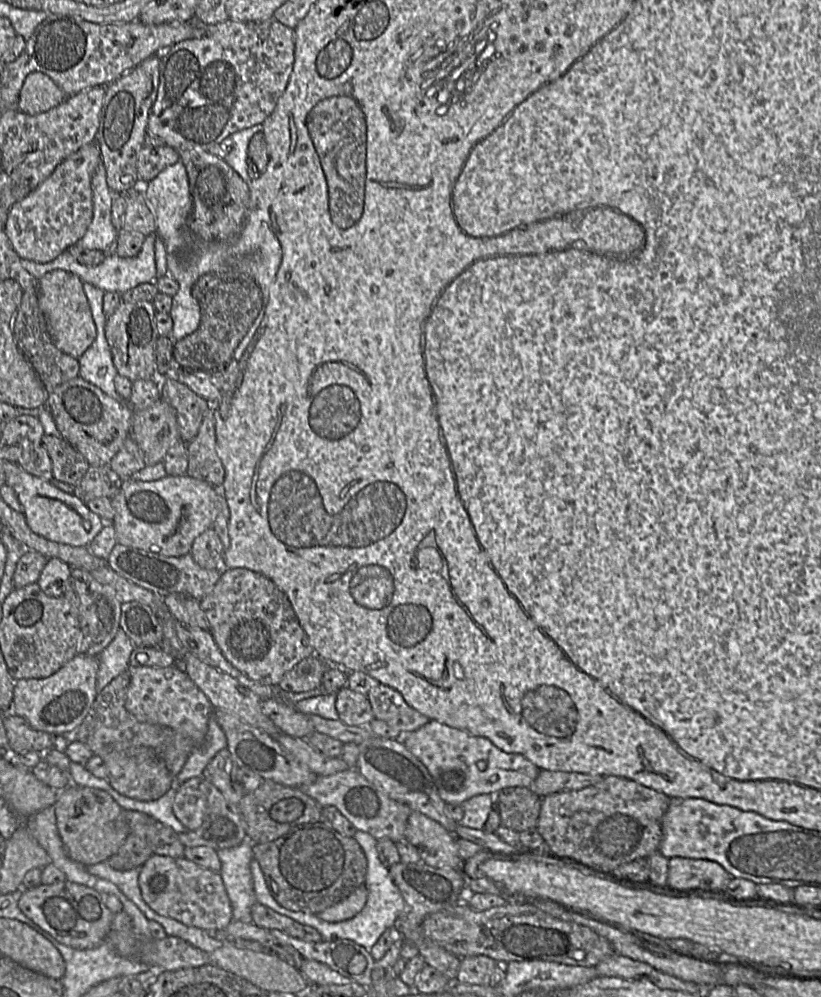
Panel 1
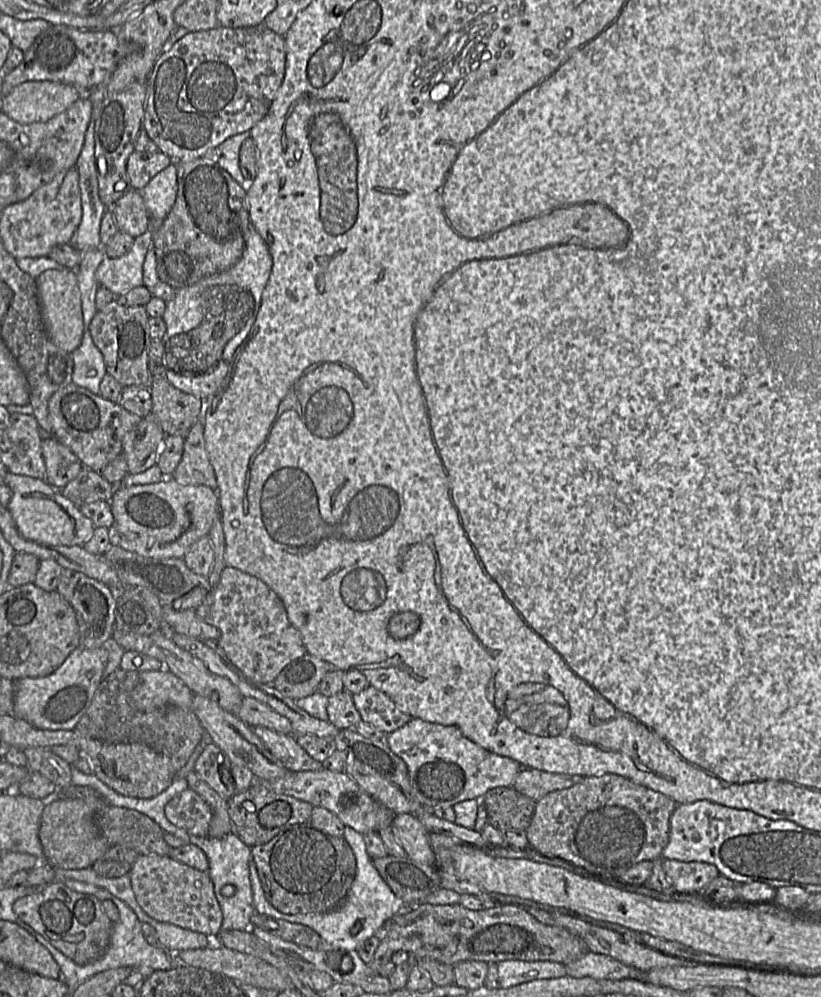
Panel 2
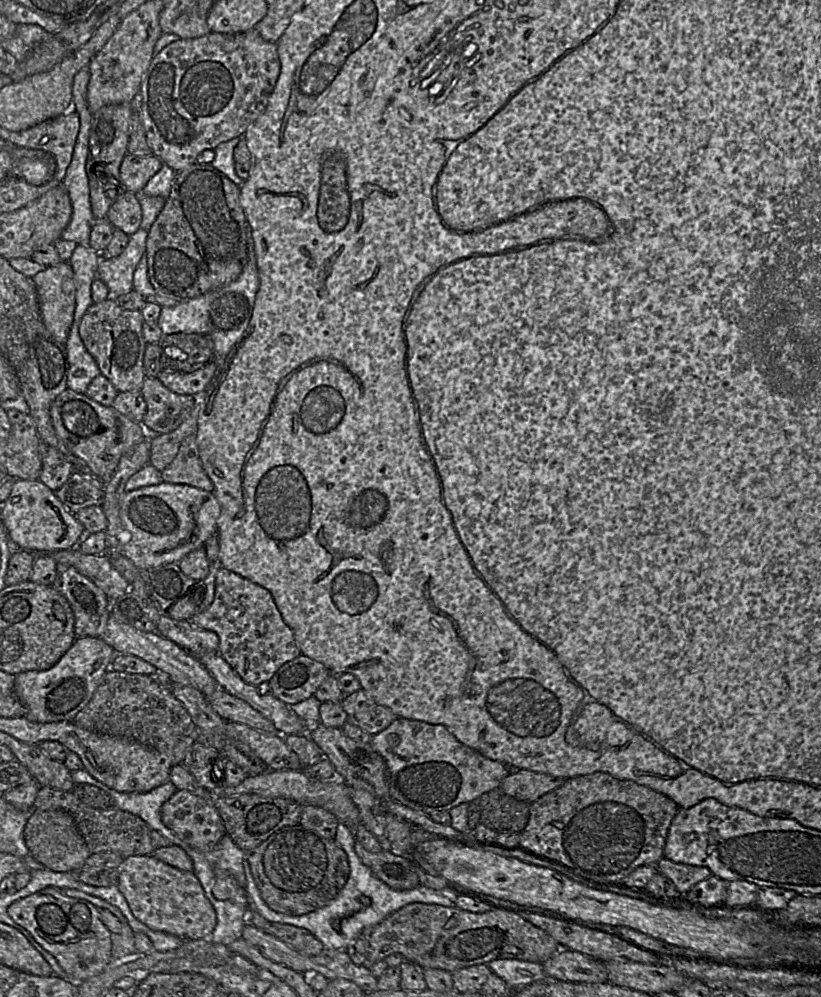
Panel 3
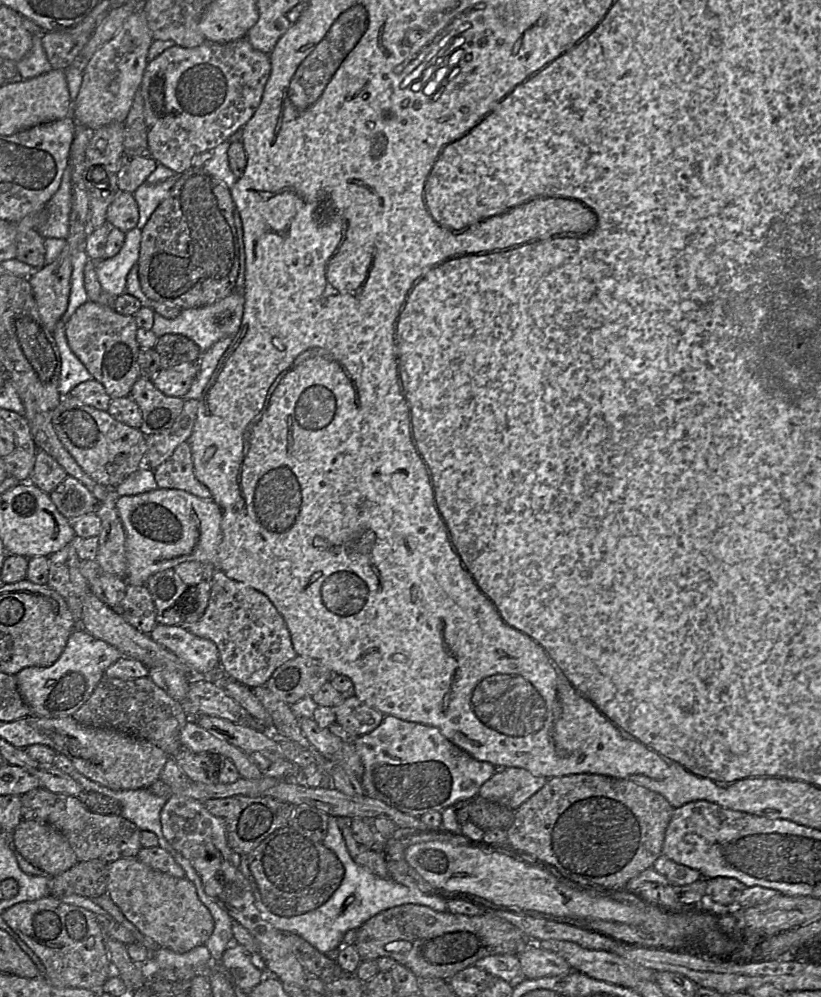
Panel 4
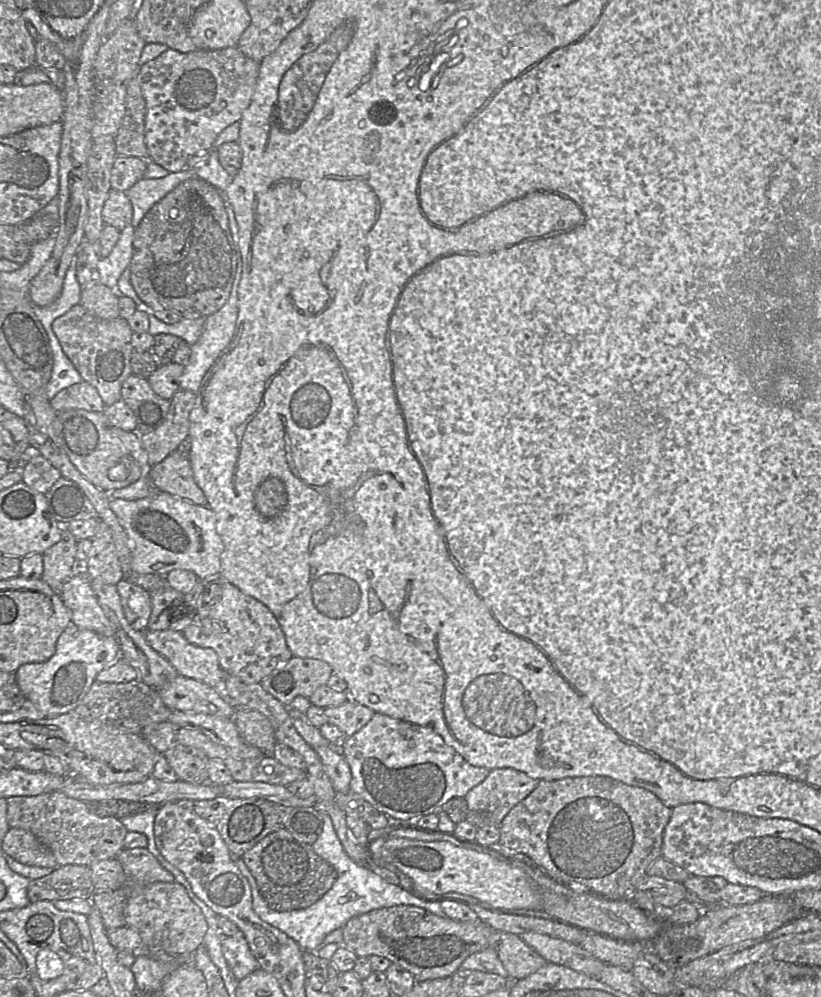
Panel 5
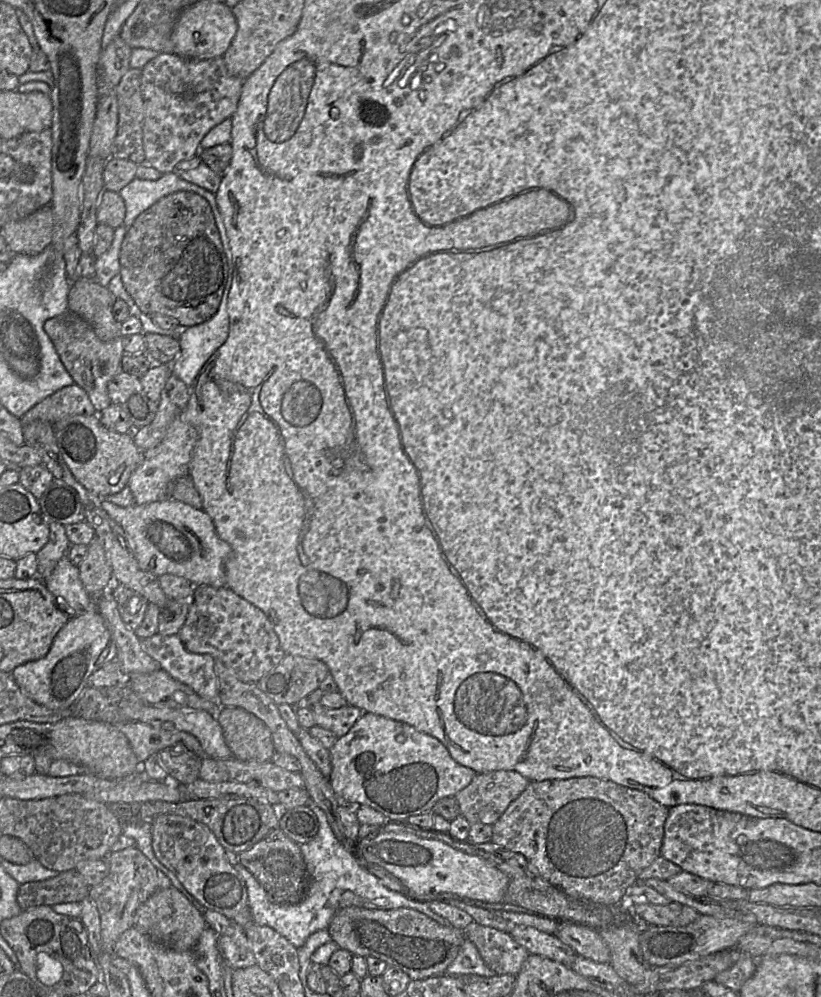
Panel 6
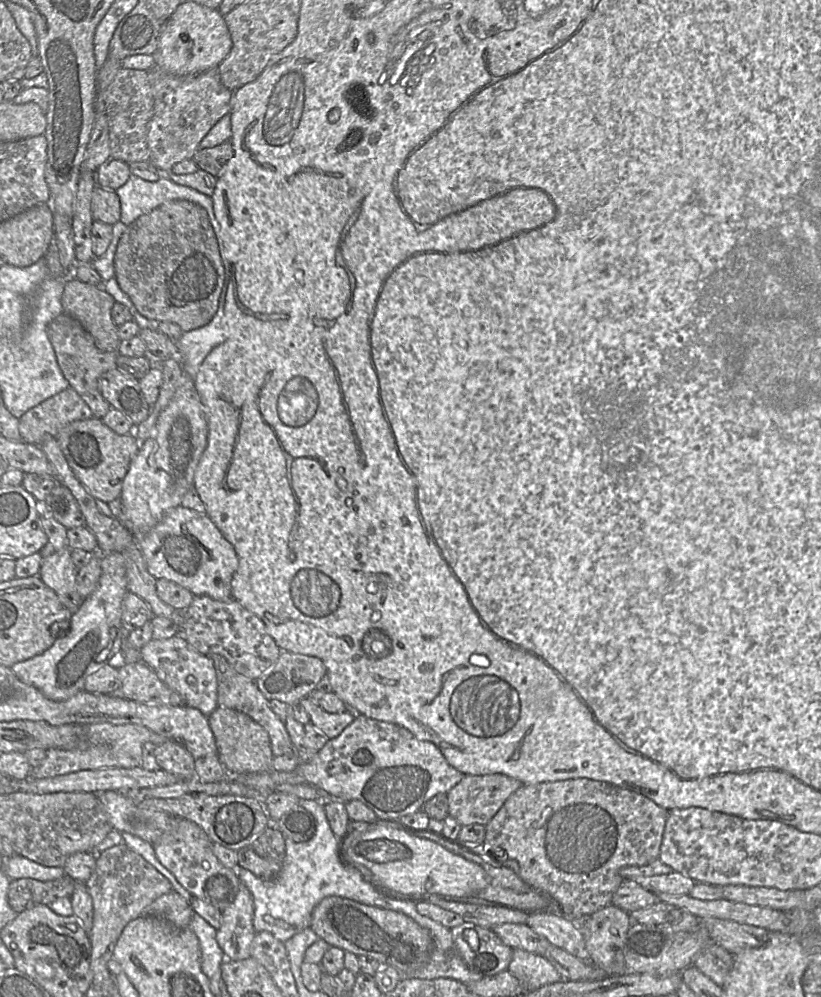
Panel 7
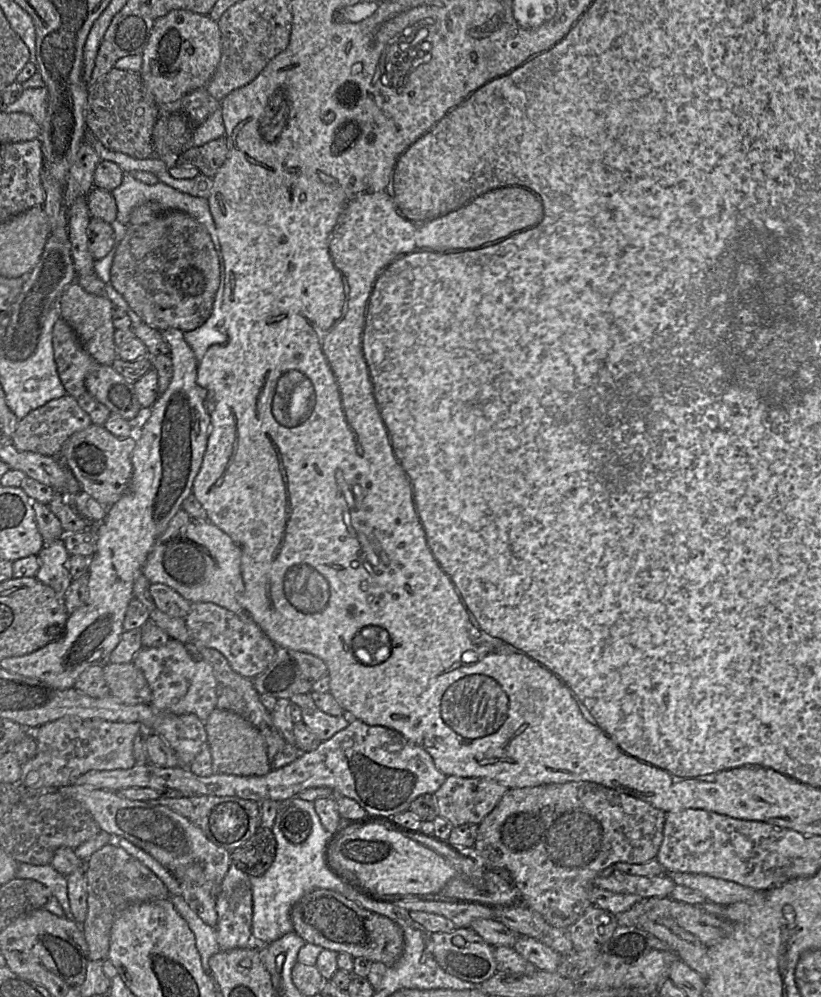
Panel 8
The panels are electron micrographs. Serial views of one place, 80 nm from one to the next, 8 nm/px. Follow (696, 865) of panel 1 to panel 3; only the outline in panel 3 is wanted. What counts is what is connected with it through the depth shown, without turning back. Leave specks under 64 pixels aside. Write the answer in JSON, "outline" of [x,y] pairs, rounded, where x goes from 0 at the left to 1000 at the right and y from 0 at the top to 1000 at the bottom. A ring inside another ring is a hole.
{"outline":[[[810,860],[798,869],[822,888],[829,898],[834,898],[847,887],[867,878],[861,870],[823,866]]]}

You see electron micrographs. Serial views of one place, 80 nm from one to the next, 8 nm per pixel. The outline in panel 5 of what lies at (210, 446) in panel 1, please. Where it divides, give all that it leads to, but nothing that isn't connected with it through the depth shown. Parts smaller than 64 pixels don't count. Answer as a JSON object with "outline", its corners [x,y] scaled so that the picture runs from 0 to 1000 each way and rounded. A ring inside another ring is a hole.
{"outline":[[[229,442],[197,463],[181,469],[179,476],[190,492],[208,495],[242,508],[252,508],[251,498],[236,481]]]}

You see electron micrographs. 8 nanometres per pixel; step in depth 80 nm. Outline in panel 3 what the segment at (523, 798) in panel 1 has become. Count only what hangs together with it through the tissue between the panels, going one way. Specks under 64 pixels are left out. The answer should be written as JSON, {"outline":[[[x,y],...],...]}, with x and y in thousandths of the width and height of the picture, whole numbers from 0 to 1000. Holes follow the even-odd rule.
{"outline":[[[608,789],[587,796],[580,805],[585,825],[604,835],[636,835],[646,818],[646,805],[615,796]]]}

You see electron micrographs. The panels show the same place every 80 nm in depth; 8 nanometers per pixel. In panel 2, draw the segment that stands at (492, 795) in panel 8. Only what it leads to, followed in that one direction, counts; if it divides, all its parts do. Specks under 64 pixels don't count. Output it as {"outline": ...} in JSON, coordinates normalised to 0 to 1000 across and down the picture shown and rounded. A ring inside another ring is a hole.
{"outline":[[[637,770],[629,778],[624,789],[635,796],[657,803],[666,796],[694,790],[716,778],[672,775],[655,771]]]}

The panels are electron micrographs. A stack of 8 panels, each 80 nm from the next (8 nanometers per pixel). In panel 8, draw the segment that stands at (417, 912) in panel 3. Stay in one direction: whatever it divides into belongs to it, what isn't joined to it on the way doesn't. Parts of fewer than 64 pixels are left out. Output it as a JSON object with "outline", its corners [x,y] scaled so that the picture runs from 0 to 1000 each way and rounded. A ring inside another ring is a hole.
{"outline":[[[384,892],[369,898],[357,909],[353,915],[357,934],[373,945],[389,948],[395,952],[421,955],[430,961],[443,960],[453,965],[465,965],[471,969],[480,968],[491,957],[491,934],[475,921],[447,913],[417,897],[401,892]]]}

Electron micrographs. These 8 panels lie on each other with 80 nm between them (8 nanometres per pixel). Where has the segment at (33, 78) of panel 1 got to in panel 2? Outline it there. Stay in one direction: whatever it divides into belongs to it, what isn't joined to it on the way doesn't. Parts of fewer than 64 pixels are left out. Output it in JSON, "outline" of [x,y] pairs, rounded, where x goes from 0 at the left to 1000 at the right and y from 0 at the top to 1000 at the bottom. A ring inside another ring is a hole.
{"outline":[[[60,80],[30,81],[2,96],[2,113],[26,124],[54,122],[96,99],[89,86]]]}

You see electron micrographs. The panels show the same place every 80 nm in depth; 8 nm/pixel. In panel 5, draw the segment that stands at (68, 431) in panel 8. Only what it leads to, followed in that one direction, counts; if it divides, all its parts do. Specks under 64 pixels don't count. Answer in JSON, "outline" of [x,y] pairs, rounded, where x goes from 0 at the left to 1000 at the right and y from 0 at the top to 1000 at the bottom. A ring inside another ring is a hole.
{"outline":[[[99,383],[71,393],[61,405],[69,413],[100,410],[108,413],[125,413],[128,406],[119,392],[108,384]]]}

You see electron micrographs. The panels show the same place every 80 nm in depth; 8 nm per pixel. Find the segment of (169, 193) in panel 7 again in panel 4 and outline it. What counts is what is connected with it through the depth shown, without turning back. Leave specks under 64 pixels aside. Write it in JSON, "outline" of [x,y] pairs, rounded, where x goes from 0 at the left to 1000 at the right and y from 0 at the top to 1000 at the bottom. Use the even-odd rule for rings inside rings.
{"outline":[[[212,176],[190,185],[177,182],[162,193],[169,210],[169,221],[166,229],[173,230],[178,226],[189,210],[206,196],[217,178],[218,176]]]}

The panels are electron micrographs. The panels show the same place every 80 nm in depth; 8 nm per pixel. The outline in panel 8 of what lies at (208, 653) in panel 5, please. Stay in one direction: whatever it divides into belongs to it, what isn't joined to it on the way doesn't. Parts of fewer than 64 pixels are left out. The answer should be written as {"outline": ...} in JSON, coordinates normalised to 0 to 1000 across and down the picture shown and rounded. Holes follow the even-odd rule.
{"outline":[[[206,642],[200,648],[173,650],[162,666],[173,673],[184,693],[181,705],[189,712],[216,717],[238,716],[251,723],[263,710],[263,681],[258,668],[231,656],[234,645]]]}

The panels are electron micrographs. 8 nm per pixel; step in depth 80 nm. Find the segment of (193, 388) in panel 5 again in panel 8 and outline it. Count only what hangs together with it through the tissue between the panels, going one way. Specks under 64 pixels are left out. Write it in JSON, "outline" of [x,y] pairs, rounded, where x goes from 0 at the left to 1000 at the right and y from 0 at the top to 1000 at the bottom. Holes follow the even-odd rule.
{"outline":[[[272,258],[267,261],[267,264],[268,285],[262,296],[258,315],[246,327],[229,333],[223,333],[224,341],[234,350],[240,364],[246,361],[256,347],[270,345],[276,341],[276,337],[272,333],[272,314],[269,311],[274,284]]]}

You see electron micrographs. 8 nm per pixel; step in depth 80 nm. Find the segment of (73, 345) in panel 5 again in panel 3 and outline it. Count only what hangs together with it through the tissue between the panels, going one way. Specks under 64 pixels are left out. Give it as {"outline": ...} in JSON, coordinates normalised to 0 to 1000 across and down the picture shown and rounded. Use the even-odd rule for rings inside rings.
{"outline":[[[138,298],[113,304],[102,314],[96,337],[105,351],[114,359],[124,377],[128,377],[144,393],[171,392],[178,379],[174,358],[179,347],[173,335],[175,324],[172,311],[149,309]]]}

